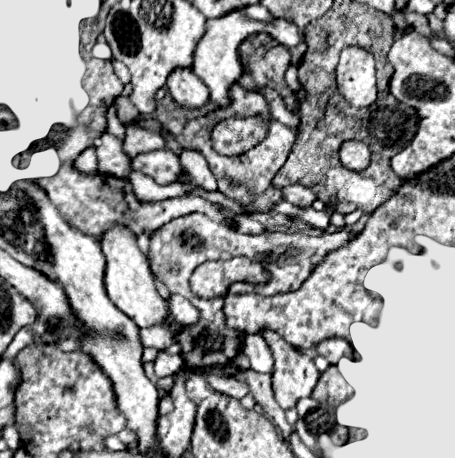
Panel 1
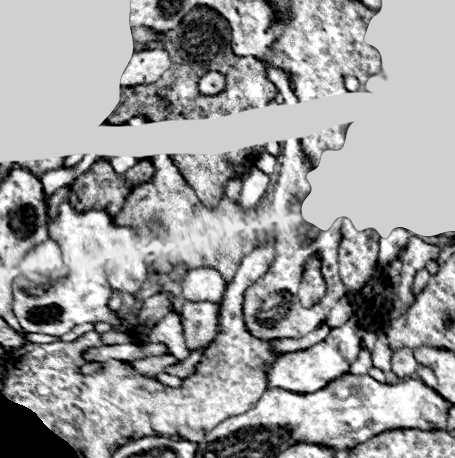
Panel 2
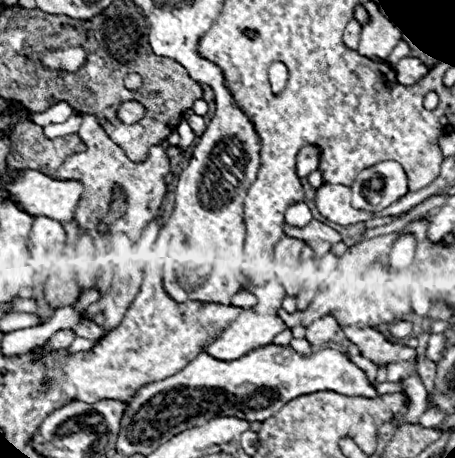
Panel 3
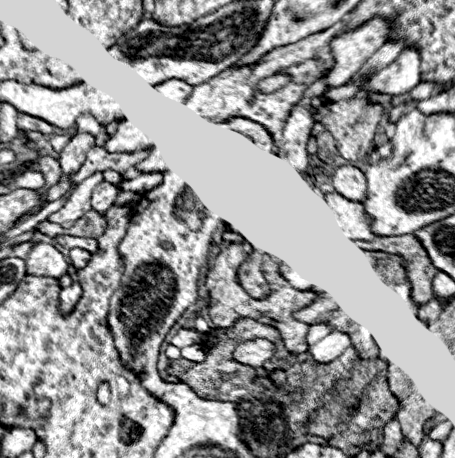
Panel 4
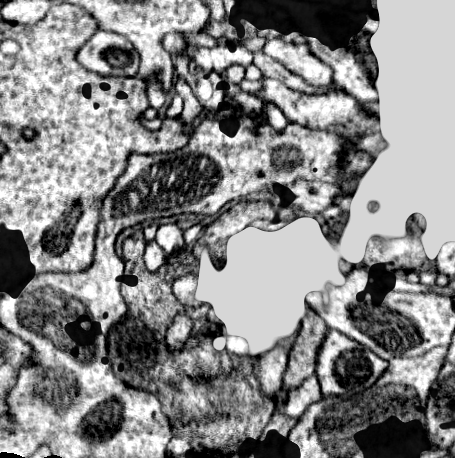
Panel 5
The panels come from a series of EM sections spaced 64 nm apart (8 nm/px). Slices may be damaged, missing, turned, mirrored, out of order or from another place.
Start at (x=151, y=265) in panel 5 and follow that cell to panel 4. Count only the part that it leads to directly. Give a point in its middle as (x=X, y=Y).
(x=194, y=352)

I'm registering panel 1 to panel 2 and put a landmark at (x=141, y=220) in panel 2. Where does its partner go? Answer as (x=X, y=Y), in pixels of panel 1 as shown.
(x=248, y=118)

